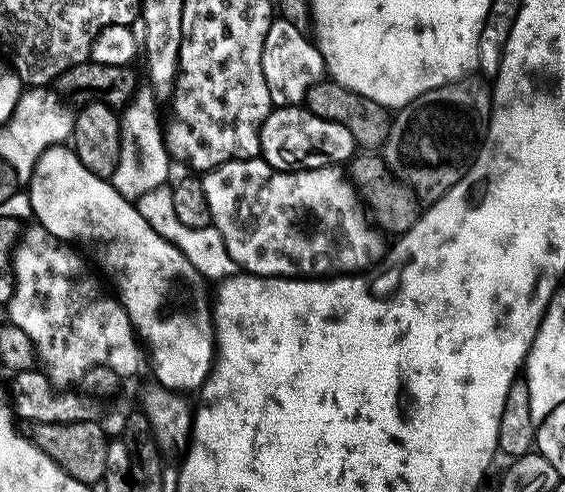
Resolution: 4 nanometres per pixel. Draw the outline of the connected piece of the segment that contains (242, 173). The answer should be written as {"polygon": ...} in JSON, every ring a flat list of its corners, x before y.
{"polygon":[[261,158,229,160,205,173,201,181,208,198,211,225,220,232,229,254,243,273,291,278,352,276,373,269,388,251,387,237,368,215,363,197,345,167,281,172]]}

